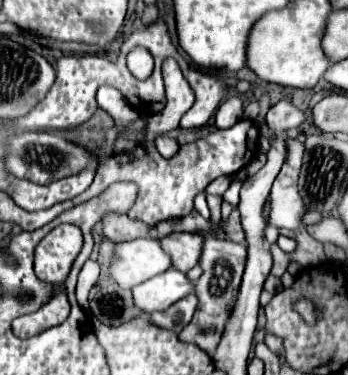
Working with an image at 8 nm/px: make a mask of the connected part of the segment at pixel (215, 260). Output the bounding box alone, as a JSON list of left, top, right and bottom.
[180,237,244,355]

